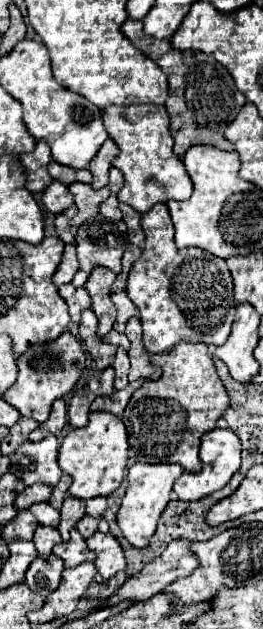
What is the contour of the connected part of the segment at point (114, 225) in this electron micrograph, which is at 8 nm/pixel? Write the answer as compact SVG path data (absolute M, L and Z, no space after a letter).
M102 214L94 216L94 220L86 220L76 232L76 250L80 270L76 272L72 284L84 286L90 272L98 266L106 266L112 272L120 272L120 258L124 248L128 246L126 224L106 220Z

